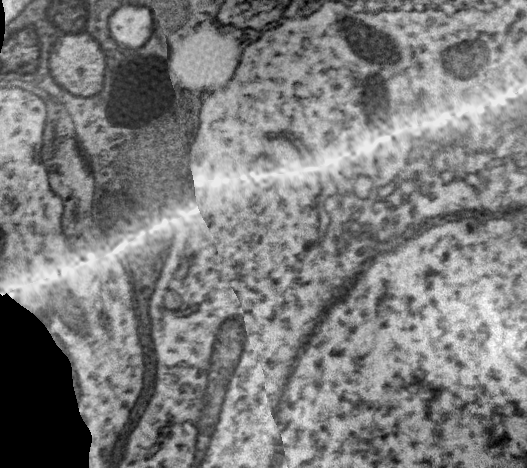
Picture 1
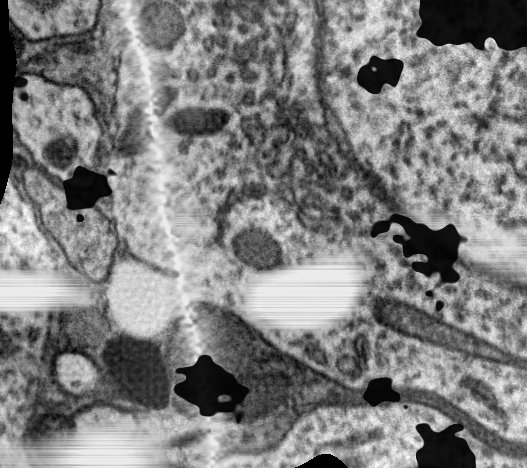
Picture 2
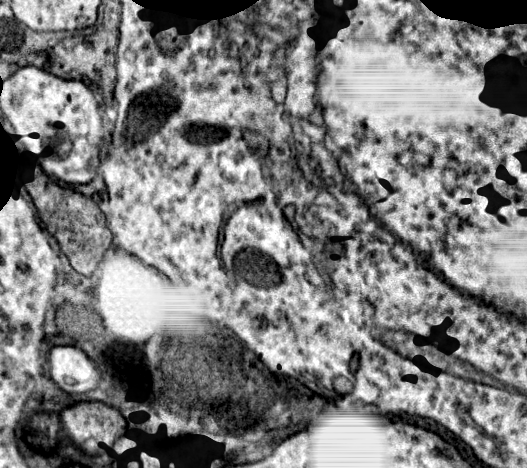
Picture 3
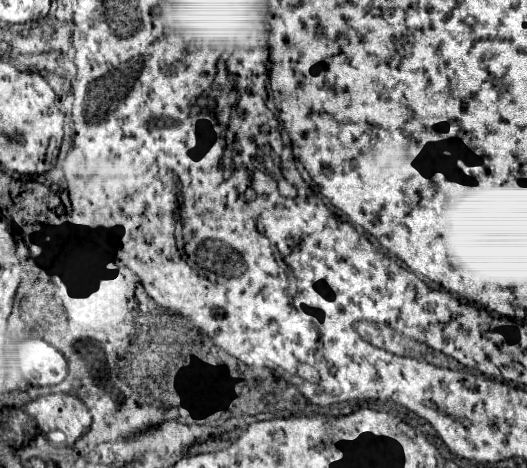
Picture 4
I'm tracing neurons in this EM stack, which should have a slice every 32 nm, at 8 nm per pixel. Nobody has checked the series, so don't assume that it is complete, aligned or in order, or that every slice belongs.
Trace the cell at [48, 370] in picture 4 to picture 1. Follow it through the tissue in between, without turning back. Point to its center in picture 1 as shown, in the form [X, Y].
[130, 24]

